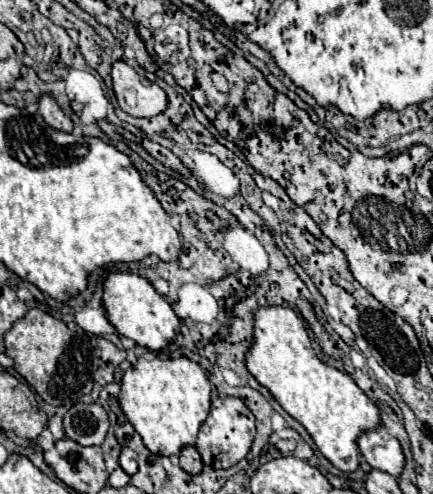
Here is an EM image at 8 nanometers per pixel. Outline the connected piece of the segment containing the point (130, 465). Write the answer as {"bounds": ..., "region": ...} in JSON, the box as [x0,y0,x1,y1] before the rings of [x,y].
{"bounds":[120,448,138,474],"region":[[[122,448],[122,452],[120,452],[120,466],[122,466],[122,470],[126,472],[126,474],[136,474],[138,472],[138,464],[136,464],[136,452],[134,450],[130,450],[130,448]]]}

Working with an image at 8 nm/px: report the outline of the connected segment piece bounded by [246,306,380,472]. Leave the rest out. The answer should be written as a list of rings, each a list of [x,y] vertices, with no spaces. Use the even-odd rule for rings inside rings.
[[[284,306],[258,308],[254,316],[254,346],[246,356],[248,372],[274,396],[274,400],[298,420],[318,450],[342,472],[360,466],[358,436],[380,428],[378,406],[356,386],[350,374],[324,364],[312,346],[304,320]]]

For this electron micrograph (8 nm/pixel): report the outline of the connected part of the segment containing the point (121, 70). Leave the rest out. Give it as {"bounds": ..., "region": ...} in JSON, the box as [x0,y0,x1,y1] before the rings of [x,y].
{"bounds":[112,62,168,118],"region":[[[116,62],[112,66],[112,80],[118,104],[126,114],[152,118],[168,108],[166,92],[158,84],[142,78],[126,62]]]}

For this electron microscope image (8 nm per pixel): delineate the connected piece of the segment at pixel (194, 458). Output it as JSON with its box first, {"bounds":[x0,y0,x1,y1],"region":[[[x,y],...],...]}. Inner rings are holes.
{"bounds":[180,446,204,474],"region":[[[188,446],[188,448],[182,450],[182,454],[180,454],[180,466],[188,474],[200,474],[202,472],[204,464],[202,464],[202,458],[200,458],[200,454],[198,454],[198,450],[194,446]]]}

